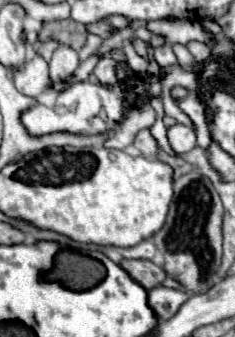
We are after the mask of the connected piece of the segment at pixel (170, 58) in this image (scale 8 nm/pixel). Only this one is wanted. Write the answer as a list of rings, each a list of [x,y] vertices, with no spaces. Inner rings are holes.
[[[160,46],[160,48],[156,48],[156,50],[154,50],[154,58],[156,58],[156,62],[158,62],[160,66],[172,66],[172,64],[176,64],[176,56],[174,56],[174,52],[172,52],[170,46]]]

